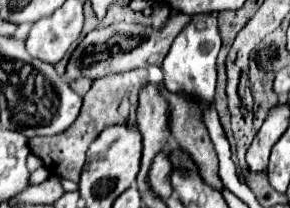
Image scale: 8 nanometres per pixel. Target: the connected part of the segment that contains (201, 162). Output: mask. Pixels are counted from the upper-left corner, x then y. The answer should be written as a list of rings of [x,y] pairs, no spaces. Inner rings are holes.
[[[159,83],[159,91],[161,95],[165,95],[165,101],[169,105],[171,135],[195,159],[203,181],[213,185],[215,189],[221,189],[223,183],[217,175],[217,153],[213,149],[213,143],[209,139],[209,133],[201,115],[197,115],[197,111],[193,111],[193,107],[189,107],[189,103],[181,99],[181,95],[173,95],[171,91],[165,91],[161,83]]]

